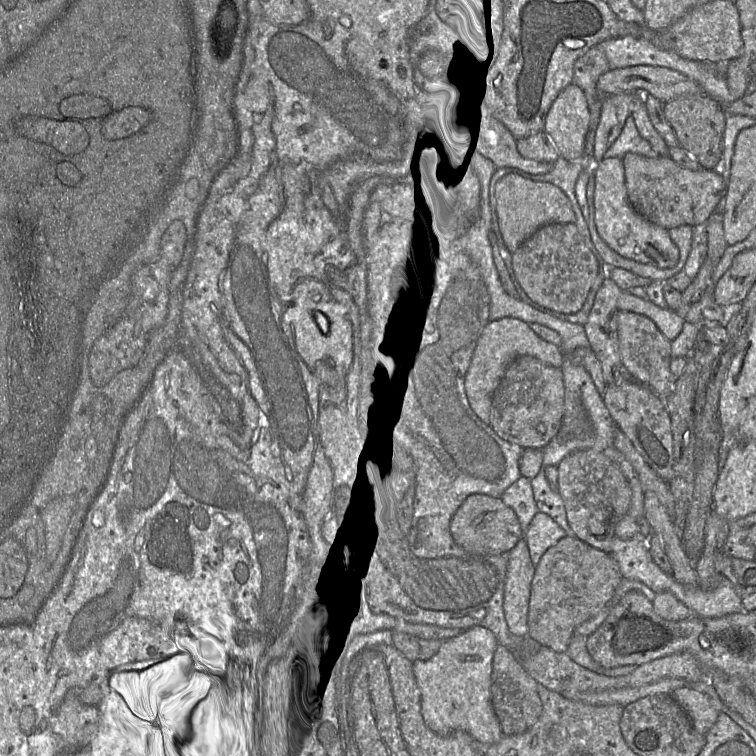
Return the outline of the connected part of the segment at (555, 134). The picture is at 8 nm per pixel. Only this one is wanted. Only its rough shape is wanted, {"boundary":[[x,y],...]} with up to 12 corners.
{"boundary":[[569,84],[544,118],[560,156],[584,153],[590,112]]}

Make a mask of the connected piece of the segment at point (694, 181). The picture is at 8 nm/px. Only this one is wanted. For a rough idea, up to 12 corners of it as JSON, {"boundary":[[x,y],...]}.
{"boundary":[[669,155],[622,157],[627,195],[667,230],[705,225],[725,196],[716,170]]}

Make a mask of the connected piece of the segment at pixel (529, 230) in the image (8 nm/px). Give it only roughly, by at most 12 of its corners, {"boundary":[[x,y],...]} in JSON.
{"boundary":[[497,170],[492,216],[513,253],[541,226],[574,222],[555,184]]}

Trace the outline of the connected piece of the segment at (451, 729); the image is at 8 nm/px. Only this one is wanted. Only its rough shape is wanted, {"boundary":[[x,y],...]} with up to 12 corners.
{"boundary":[[473,626],[413,662],[426,725],[503,737],[491,697],[498,640]]}

